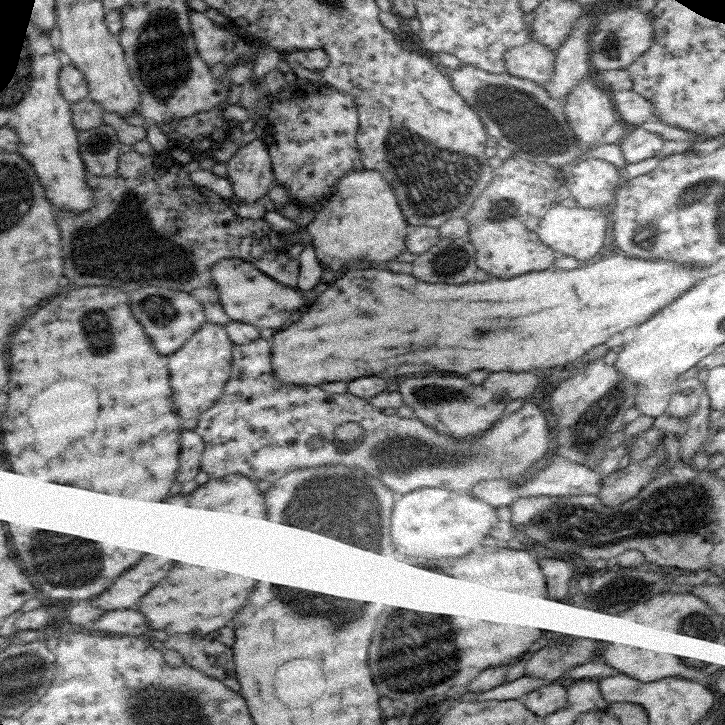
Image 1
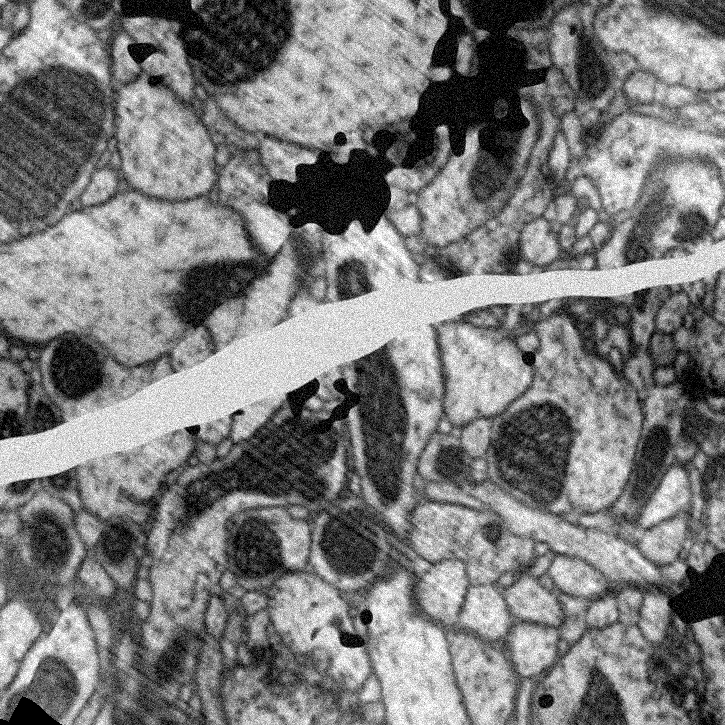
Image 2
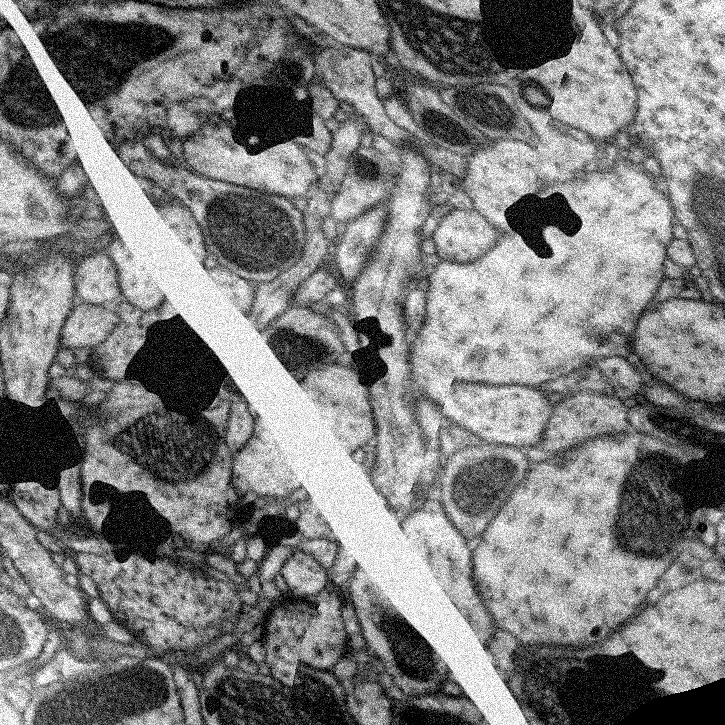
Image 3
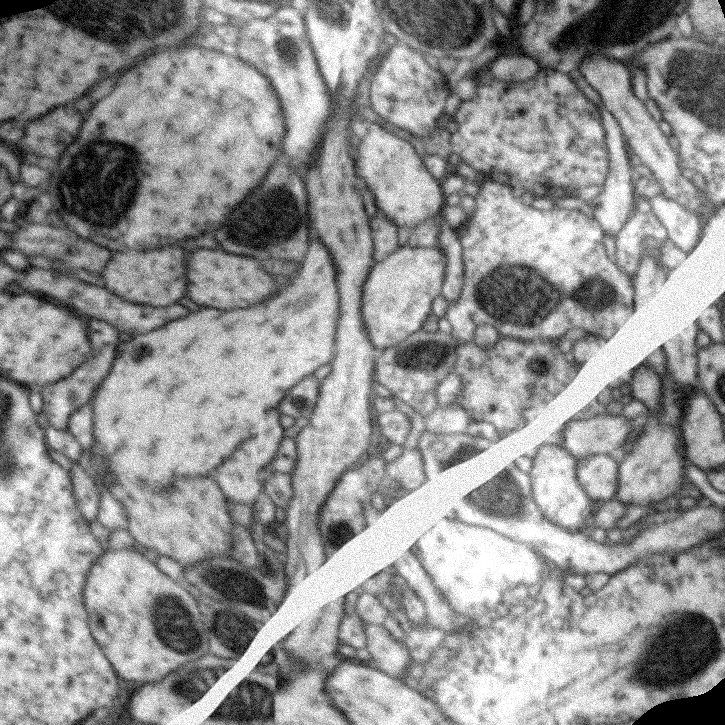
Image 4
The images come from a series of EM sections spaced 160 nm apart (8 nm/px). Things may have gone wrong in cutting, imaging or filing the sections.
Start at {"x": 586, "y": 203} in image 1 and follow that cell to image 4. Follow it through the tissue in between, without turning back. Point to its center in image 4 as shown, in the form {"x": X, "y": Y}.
{"x": 598, "y": 478}

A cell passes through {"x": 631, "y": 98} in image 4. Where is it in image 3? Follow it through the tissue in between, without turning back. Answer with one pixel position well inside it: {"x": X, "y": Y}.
{"x": 16, "y": 534}

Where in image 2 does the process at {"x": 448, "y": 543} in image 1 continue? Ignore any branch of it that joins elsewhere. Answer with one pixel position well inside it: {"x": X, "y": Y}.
{"x": 192, "y": 353}

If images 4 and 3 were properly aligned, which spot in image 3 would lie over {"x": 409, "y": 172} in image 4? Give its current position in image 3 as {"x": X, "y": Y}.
{"x": 290, "y": 562}

